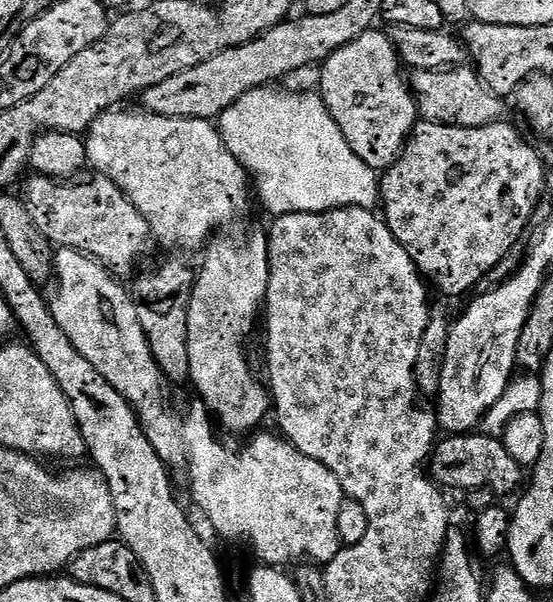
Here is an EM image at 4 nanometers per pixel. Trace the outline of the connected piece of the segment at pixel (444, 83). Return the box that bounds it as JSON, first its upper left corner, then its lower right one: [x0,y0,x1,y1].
[410,67,505,129]

